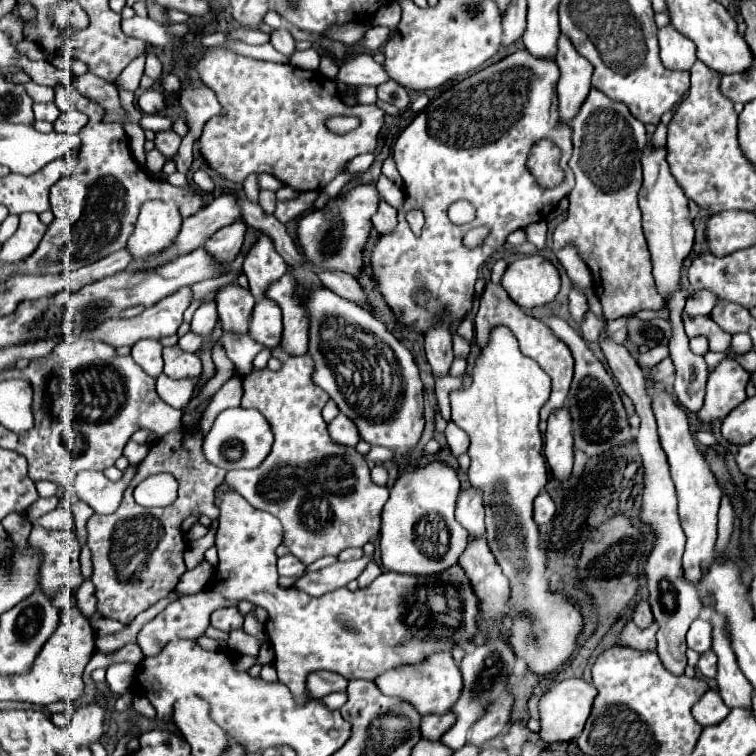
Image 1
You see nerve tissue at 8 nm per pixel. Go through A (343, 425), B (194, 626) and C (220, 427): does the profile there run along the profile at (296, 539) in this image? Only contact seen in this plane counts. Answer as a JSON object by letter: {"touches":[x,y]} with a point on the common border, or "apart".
{"A":{"touches":[334,441]},"B":{"touches":[260,510]},"C":{"touches":[270,430]}}

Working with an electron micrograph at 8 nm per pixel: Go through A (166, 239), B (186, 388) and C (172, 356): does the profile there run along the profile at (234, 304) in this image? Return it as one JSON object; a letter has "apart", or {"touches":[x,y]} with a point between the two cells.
{"A":"apart","B":"apart","C":"apart"}

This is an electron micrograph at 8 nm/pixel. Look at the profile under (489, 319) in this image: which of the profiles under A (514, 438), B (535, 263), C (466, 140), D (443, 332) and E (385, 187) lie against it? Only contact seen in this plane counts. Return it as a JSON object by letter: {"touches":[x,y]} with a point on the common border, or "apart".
{"A":{"touches":[524,356]},"B":{"touches":[509,296]},"C":{"touches":[475,305]},"D":"apart","E":"apart"}

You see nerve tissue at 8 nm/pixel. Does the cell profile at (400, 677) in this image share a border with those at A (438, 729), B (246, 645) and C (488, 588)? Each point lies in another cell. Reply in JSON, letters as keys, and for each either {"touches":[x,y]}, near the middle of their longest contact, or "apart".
{"A":{"touches":[435,714]},"B":"apart","C":{"touches":[461,686]}}

